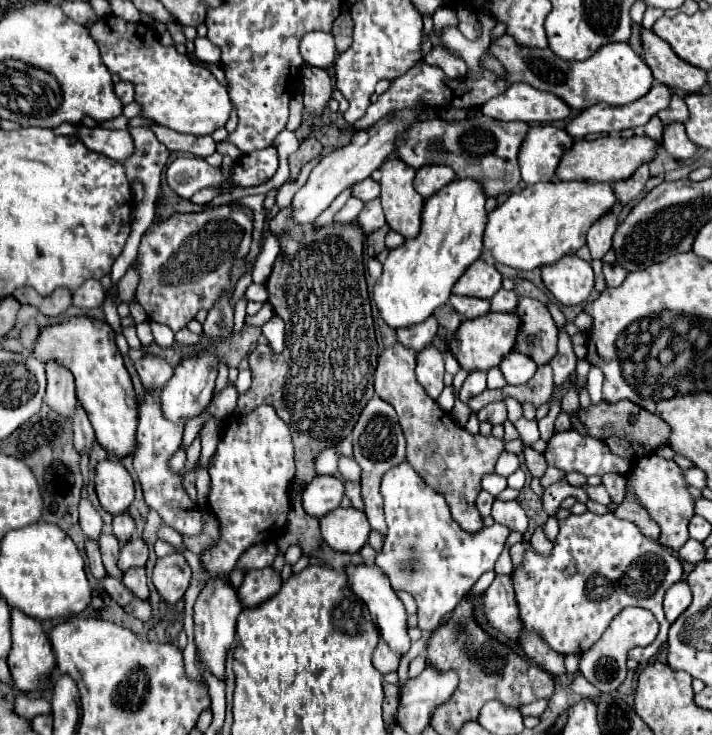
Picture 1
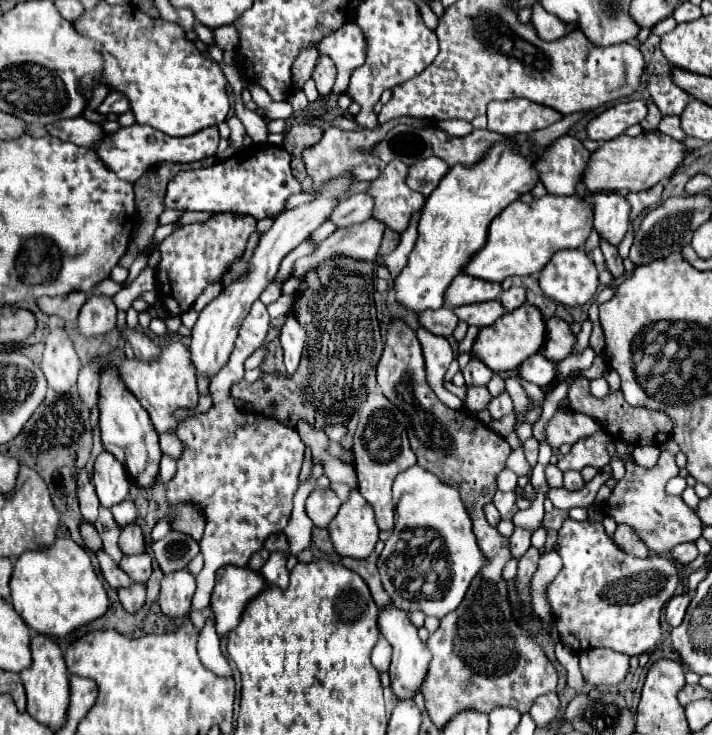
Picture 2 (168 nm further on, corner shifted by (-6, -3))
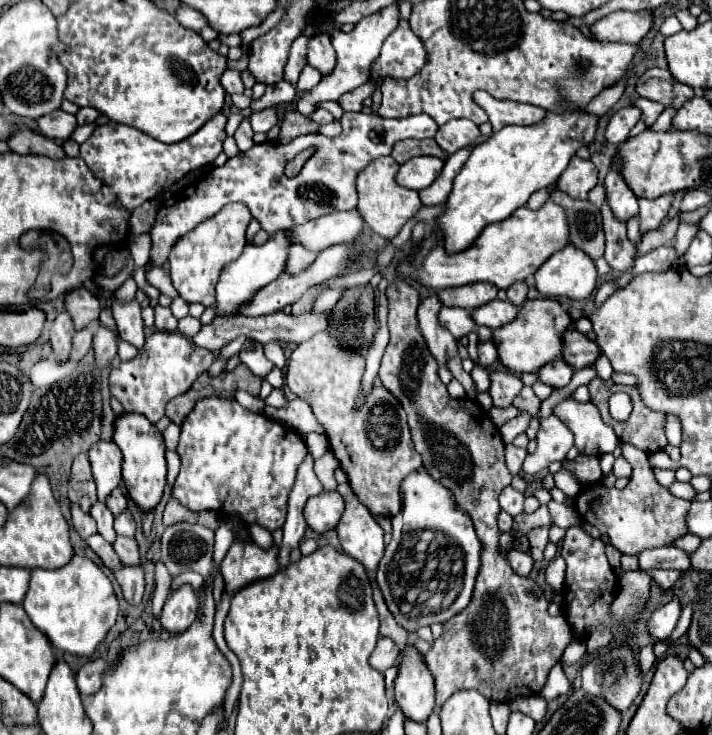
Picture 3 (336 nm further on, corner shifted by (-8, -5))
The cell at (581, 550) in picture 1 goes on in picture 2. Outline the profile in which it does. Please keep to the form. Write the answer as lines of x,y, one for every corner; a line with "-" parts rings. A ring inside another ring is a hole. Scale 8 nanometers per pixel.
569,517
559,529
559,555
563,559
563,569
549,585
549,603
555,615
561,641
575,651
603,645
613,651
627,653
630,657
651,653
661,637
663,607
673,597
675,587
679,583
673,559
659,555
639,559
635,555
627,555
613,543
613,539
607,537
601,523
579,523

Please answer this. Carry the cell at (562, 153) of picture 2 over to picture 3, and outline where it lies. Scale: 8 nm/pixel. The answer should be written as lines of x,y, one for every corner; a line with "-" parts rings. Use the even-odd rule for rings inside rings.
573,155
565,173
555,185
573,199
587,199
587,193
597,185
597,169
591,161

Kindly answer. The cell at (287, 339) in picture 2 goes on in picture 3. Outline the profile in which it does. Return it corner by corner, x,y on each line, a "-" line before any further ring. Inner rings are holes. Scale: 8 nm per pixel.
317,333
309,341
295,347
285,379
289,389
313,407
315,417
327,431
333,455
345,469
349,485
359,501
363,501
375,517
393,517
401,509
399,485
403,477
421,467
421,455
413,449
407,415
401,403
387,389
373,389
363,409
353,409
363,371
365,359
361,355
349,353
335,339
331,339
329,333

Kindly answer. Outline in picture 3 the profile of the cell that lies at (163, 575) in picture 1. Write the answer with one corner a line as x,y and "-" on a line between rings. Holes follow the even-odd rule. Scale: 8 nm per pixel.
181,585
181,589
171,591
159,617
163,629
169,633
183,633
193,623
197,607
197,591
191,585

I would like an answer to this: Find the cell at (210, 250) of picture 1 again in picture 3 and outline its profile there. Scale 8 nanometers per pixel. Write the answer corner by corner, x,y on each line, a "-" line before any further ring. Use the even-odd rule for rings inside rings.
231,203
223,207
211,219
199,223
195,229
185,233
185,237
177,239
173,245
173,253
169,253
171,279
179,297
187,303
203,303
211,307
215,301
215,285
219,281
219,273
225,265
235,261
245,247
245,229
251,221
251,213
241,203

